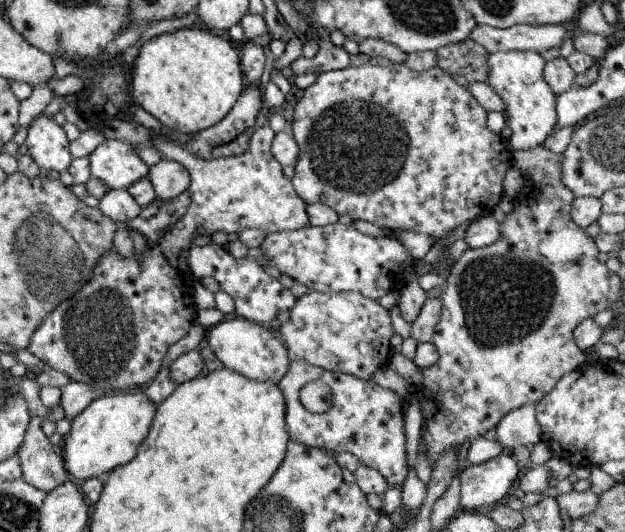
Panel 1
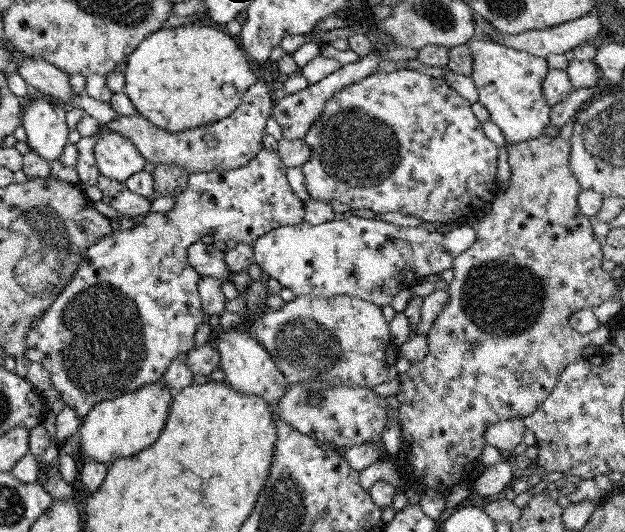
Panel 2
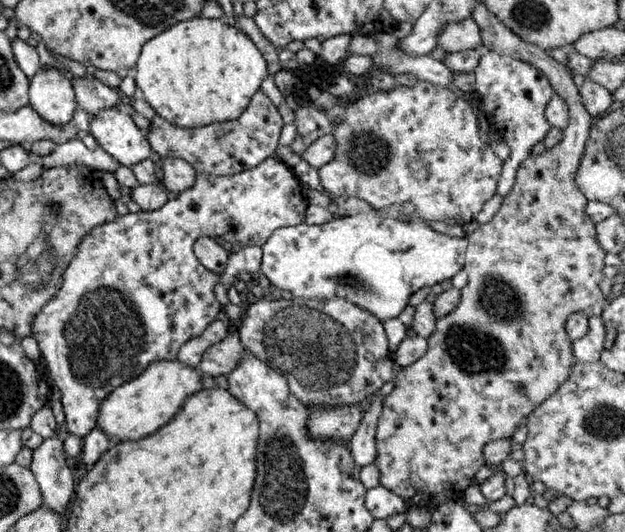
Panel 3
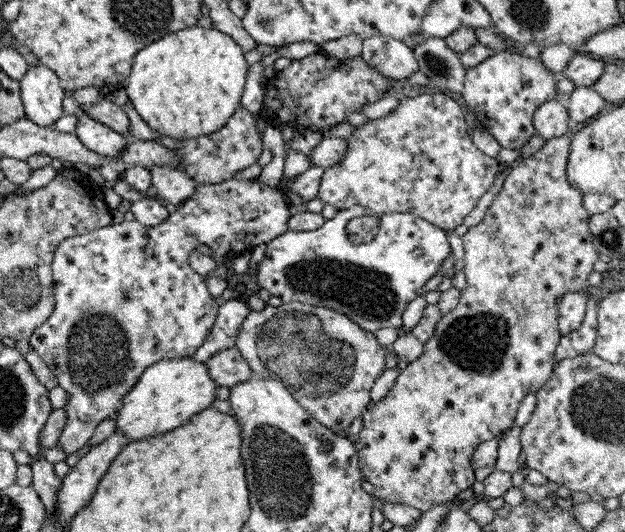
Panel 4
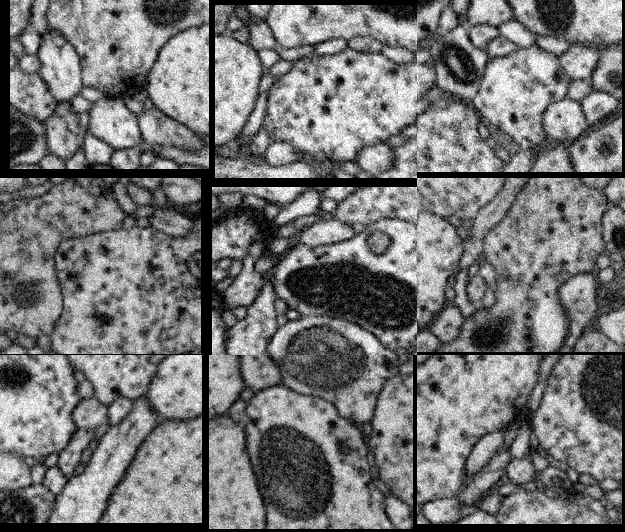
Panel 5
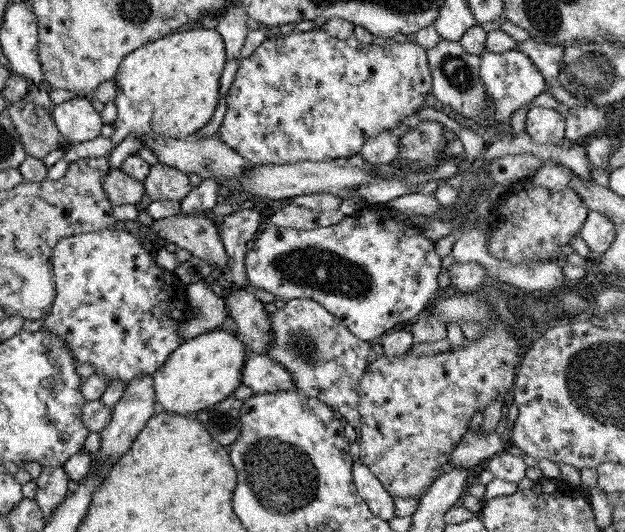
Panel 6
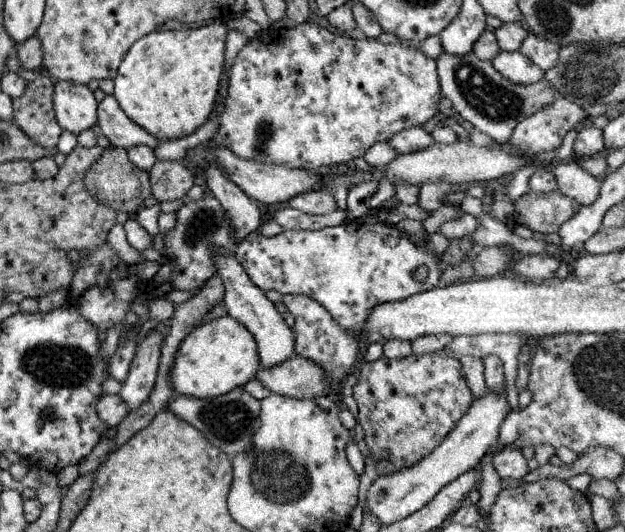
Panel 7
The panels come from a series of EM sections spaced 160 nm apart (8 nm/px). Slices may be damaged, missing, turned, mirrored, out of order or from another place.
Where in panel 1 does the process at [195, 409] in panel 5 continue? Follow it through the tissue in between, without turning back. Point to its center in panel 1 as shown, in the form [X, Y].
[106, 434]

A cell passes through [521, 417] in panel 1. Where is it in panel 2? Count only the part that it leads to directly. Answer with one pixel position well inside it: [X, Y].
[506, 436]

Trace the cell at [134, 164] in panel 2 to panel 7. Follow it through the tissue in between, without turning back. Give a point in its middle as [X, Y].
[74, 106]

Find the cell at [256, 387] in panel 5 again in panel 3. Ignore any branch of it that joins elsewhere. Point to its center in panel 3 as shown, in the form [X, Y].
[220, 359]

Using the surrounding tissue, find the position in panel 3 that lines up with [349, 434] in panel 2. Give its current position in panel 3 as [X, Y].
[344, 436]

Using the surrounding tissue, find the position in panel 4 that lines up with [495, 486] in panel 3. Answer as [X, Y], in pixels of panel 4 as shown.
[497, 484]

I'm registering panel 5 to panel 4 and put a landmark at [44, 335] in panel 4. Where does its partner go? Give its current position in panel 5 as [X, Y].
[56, 340]

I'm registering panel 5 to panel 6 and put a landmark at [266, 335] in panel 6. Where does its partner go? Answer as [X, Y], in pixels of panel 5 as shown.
[288, 350]

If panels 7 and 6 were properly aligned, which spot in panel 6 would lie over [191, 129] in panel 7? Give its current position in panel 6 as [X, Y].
[187, 132]

